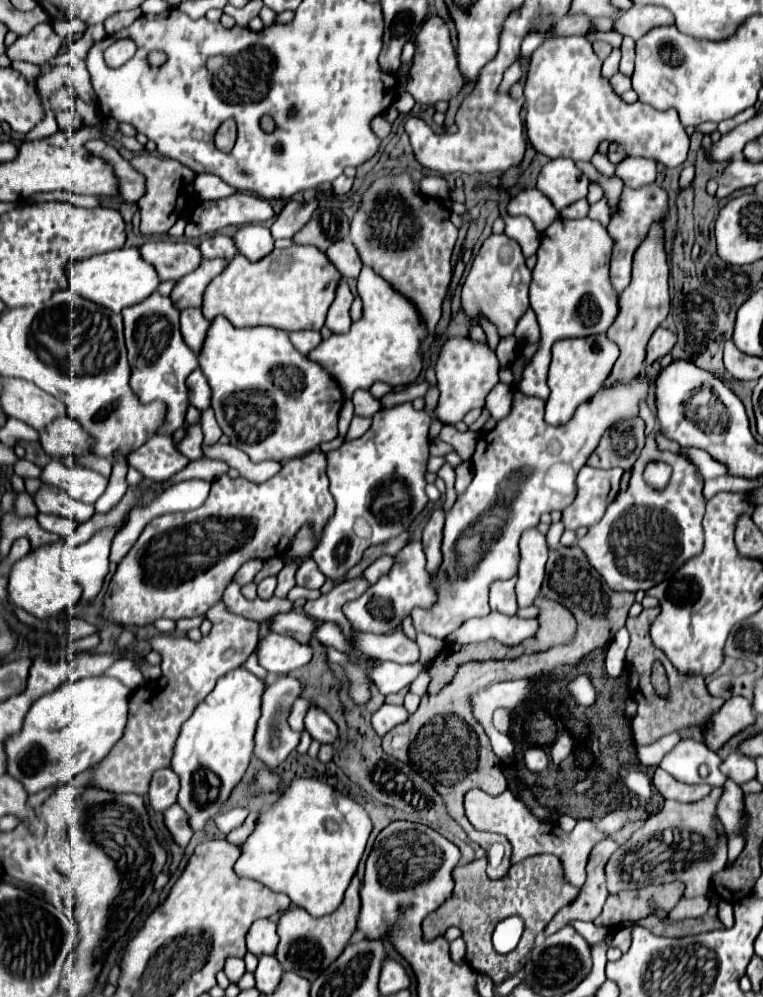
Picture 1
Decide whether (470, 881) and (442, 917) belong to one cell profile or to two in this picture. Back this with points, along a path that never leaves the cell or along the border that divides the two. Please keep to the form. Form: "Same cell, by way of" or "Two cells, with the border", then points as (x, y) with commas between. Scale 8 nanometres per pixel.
Same cell, by way of (460, 892)

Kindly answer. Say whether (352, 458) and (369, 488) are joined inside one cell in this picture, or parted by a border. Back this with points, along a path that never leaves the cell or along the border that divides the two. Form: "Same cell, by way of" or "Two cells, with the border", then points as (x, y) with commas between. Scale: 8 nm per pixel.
Same cell, by way of (354, 475)

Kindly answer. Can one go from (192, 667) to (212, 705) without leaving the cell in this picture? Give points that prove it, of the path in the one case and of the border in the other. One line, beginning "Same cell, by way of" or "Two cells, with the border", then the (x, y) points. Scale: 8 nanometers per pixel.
Two cells, with the border (169, 767), (183, 724), (193, 715), (199, 704), (213, 691), (219, 678), (237, 670), (237, 668), (244, 667)

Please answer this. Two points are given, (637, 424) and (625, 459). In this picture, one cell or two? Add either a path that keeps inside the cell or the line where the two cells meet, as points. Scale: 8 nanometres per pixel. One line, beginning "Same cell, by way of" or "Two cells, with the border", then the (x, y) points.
Same cell, by way of (639, 447), (634, 454)

